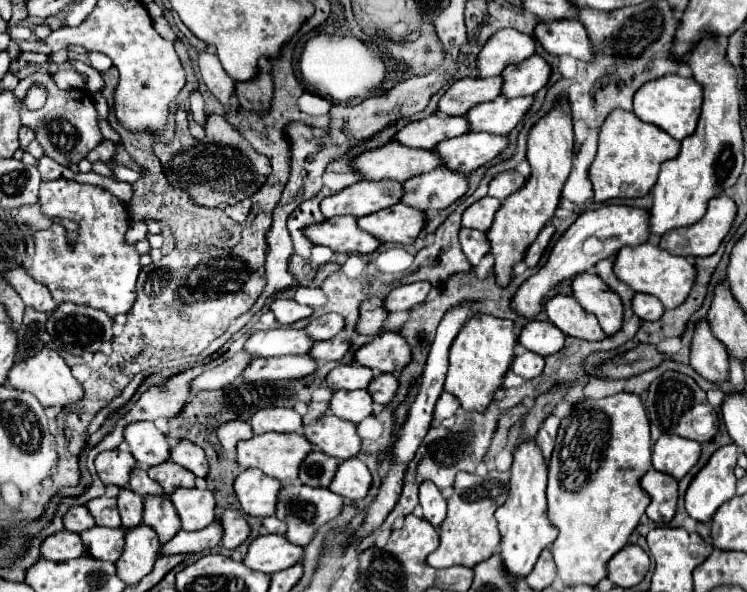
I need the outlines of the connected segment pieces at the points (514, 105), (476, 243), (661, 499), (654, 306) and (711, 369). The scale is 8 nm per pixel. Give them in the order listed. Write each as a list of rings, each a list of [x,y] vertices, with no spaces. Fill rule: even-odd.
[[[499,96],[491,102],[483,102],[479,106],[473,106],[465,118],[469,122],[469,132],[489,132],[489,134],[509,134],[515,124],[521,120],[521,116],[531,106],[533,98],[505,98]]]
[[[461,228],[459,232],[459,242],[461,242],[461,248],[467,256],[467,260],[477,266],[479,260],[489,252],[491,244],[489,244],[489,238],[485,236],[485,232],[481,230],[471,230],[471,228]]]
[[[649,470],[641,478],[641,488],[647,490],[651,504],[647,506],[647,516],[653,522],[671,522],[677,508],[677,480],[665,472]]]
[[[635,294],[631,306],[641,320],[659,320],[663,314],[663,304],[651,294]]]
[[[699,320],[695,324],[693,340],[691,340],[691,360],[689,364],[697,374],[711,382],[719,382],[721,390],[731,390],[731,384],[727,382],[729,372],[729,360],[727,350],[723,342],[719,342],[709,326],[707,320]]]

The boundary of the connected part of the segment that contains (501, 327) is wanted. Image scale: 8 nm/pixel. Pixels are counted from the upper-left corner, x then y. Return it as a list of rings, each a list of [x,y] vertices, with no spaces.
[[[473,314],[459,330],[455,342],[451,344],[451,364],[445,380],[445,392],[453,394],[465,410],[485,410],[485,406],[489,406],[489,402],[495,398],[495,392],[501,388],[503,374],[515,356],[513,348],[517,344],[517,336],[513,326],[515,324],[511,320],[489,314]]]

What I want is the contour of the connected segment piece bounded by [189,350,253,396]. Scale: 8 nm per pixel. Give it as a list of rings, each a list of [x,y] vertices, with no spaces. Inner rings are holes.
[[[245,350],[237,352],[233,358],[225,360],[223,364],[217,364],[215,368],[209,368],[205,370],[203,374],[199,374],[191,386],[189,386],[189,394],[195,396],[199,394],[201,390],[213,390],[213,388],[223,388],[227,386],[231,380],[237,378],[239,370],[243,370],[243,366],[247,366],[247,362],[251,360],[253,356],[247,354]]]

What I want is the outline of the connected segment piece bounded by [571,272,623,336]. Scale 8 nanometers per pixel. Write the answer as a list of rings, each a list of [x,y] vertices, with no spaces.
[[[581,272],[573,276],[571,292],[573,298],[583,306],[583,310],[597,316],[607,336],[615,334],[621,328],[623,318],[621,300],[595,272]]]

